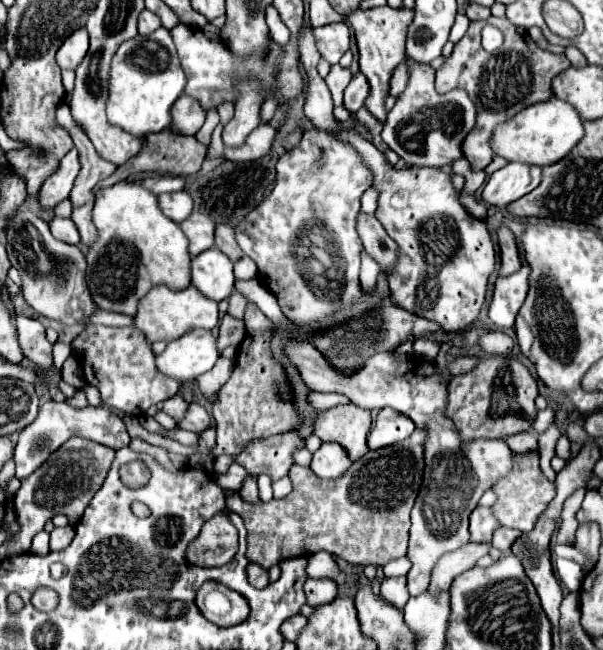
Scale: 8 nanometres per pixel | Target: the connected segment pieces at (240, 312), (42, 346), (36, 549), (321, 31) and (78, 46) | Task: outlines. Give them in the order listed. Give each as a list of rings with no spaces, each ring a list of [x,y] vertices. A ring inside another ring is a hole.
[[[234,292],[234,294],[228,298],[228,302],[230,302],[228,314],[232,314],[234,318],[242,318],[242,316],[244,316],[244,310],[246,310],[246,306],[248,306],[246,296],[240,294],[240,292]]]
[[[18,314],[16,326],[18,326],[20,346],[24,350],[24,356],[32,360],[36,366],[50,370],[52,368],[52,344],[46,340],[46,332],[40,320]]]
[[[38,532],[38,534],[34,536],[30,552],[40,554],[40,556],[46,556],[46,554],[48,554],[48,534],[46,534],[46,532]]]
[[[344,22],[328,24],[322,28],[314,28],[314,40],[320,52],[320,58],[324,58],[330,64],[338,64],[340,56],[348,50],[350,30]]]
[[[80,28],[62,42],[62,46],[56,54],[56,62],[60,68],[76,70],[76,66],[86,56],[86,50],[88,50],[88,32],[86,32],[86,28]]]

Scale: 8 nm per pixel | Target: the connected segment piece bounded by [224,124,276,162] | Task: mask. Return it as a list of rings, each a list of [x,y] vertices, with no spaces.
[[[262,124],[256,130],[252,130],[246,138],[246,142],[238,148],[224,146],[224,158],[234,162],[246,162],[246,160],[258,160],[264,154],[268,154],[276,130],[270,124]]]

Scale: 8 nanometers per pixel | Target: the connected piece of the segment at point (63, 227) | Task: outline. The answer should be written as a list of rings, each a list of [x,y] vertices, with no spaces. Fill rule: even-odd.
[[[54,218],[52,222],[50,222],[50,230],[52,230],[52,234],[58,238],[58,240],[62,240],[62,242],[66,242],[66,244],[78,244],[80,242],[80,236],[78,236],[78,230],[74,228],[74,222],[70,220],[70,218]]]

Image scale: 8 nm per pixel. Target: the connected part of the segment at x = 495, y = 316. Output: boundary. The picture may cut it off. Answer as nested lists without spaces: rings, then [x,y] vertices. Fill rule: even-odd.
[[[522,266],[518,272],[506,278],[498,278],[494,284],[492,302],[488,306],[488,318],[494,326],[512,330],[514,318],[524,304],[526,292],[528,292],[528,274],[530,268]]]

